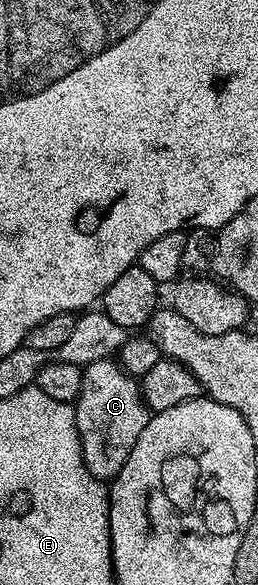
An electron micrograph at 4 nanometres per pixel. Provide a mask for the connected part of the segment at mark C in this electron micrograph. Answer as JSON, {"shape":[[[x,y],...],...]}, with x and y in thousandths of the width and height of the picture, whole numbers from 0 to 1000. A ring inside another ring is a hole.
{"shape":[[[442,612],[341,621],[322,629],[314,672],[283,694],[298,740],[322,762],[322,786],[345,809],[388,822],[442,819],[453,809],[469,809],[469,795],[484,795],[516,761],[531,761],[531,747],[547,747],[547,733],[562,733],[578,715],[578,704],[554,684],[554,670],[539,665],[539,648],[484,639]]]}

